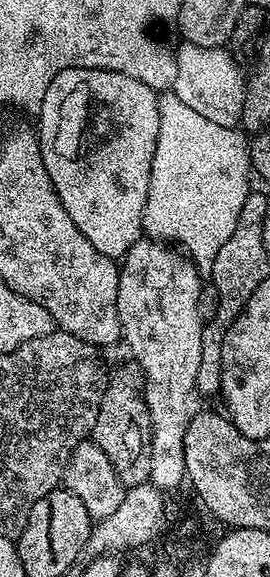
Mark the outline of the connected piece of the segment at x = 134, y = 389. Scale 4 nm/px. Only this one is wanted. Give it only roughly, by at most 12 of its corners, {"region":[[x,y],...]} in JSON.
{"region":[[141,365],[112,370],[93,438],[124,488],[150,480]]}

